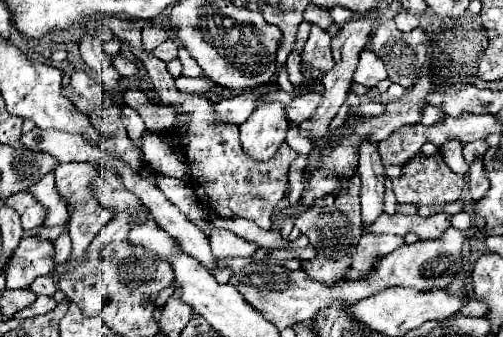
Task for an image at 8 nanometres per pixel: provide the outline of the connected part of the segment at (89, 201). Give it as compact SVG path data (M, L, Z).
M62 163L58 165L58 171L54 171L55 185L60 197L66 201L68 209L70 209L70 237L72 237L72 257L56 267L56 275L60 277L60 273L66 271L66 265L74 259L74 257L82 257L82 253L86 253L90 241L100 233L100 229L112 219L112 209L106 209L94 195L92 191L92 183L98 177L98 171L88 165L88 163Z

